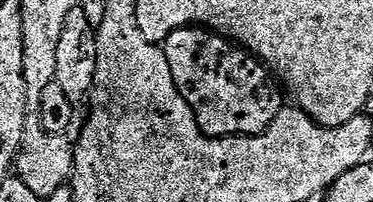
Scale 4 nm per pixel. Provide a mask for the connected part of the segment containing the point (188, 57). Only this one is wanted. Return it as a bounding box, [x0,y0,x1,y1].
[164,26,284,138]

